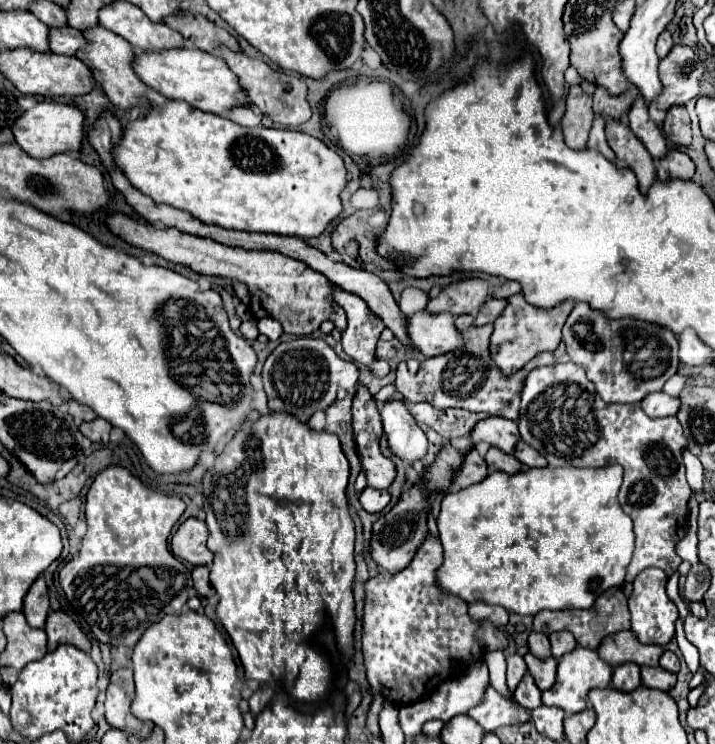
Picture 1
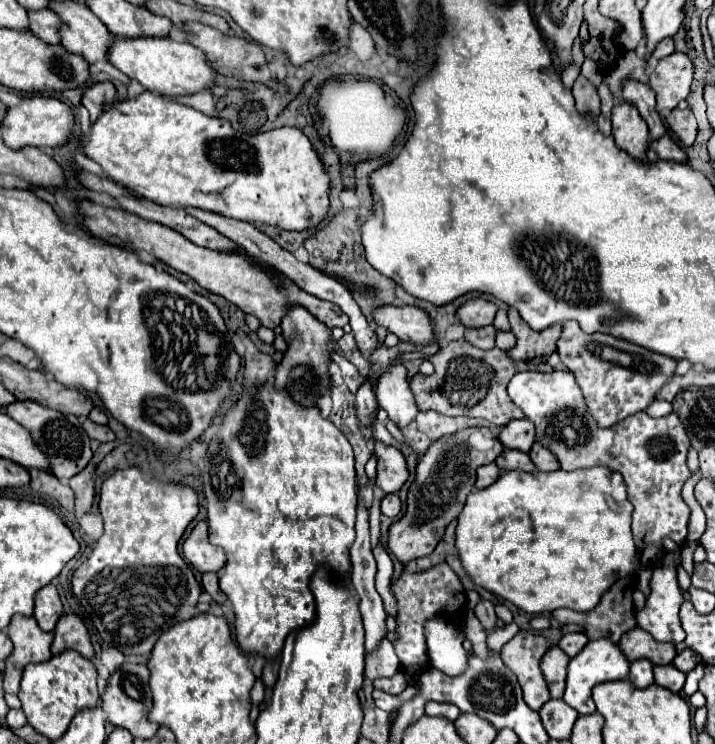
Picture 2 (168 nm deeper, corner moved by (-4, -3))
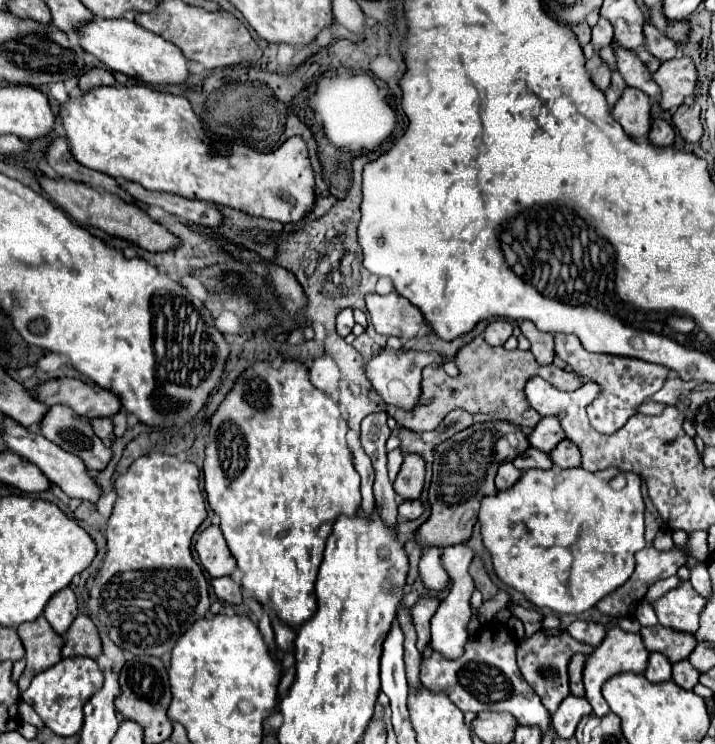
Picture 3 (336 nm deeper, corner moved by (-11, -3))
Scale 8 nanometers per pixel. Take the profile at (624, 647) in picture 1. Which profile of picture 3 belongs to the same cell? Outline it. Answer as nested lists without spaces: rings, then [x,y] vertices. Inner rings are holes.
[[[661,624],[641,628],[641,638],[643,638],[643,644],[647,646],[649,652],[665,654],[671,664],[685,660],[691,654],[691,650],[697,646],[695,636],[669,630]]]

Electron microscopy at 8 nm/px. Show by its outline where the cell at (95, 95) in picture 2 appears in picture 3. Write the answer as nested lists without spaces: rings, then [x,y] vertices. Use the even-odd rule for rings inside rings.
[[[89,70],[85,72],[81,78],[79,78],[79,88],[81,92],[89,92],[91,88],[99,88],[99,86],[113,86],[115,84],[115,78],[109,70]]]

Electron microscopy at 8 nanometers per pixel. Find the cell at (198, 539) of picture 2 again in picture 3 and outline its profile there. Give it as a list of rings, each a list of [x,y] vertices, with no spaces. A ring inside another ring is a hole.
[[[209,526],[205,528],[197,542],[195,542],[195,550],[199,554],[199,562],[201,566],[213,576],[229,576],[235,570],[235,558],[231,556],[225,538],[221,534],[219,526]]]

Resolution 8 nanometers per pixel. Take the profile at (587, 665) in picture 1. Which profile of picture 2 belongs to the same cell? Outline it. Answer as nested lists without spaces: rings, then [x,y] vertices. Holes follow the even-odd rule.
[[[598,638],[598,640],[590,640],[584,650],[574,656],[568,664],[568,678],[566,678],[566,692],[564,692],[564,702],[570,704],[574,710],[578,710],[580,714],[592,714],[596,712],[594,700],[592,700],[592,688],[600,682],[610,682],[610,680],[622,680],[628,678],[630,672],[630,662],[628,658],[622,654],[620,646],[610,642],[610,638]]]

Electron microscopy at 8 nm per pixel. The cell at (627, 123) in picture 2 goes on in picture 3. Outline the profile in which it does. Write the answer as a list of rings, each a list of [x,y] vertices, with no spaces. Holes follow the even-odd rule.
[[[625,88],[619,102],[613,108],[613,118],[623,126],[629,138],[637,140],[649,134],[651,130],[651,104],[647,94],[635,88]]]

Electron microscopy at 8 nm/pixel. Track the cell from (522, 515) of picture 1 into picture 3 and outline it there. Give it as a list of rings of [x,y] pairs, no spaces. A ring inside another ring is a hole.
[[[549,468],[549,470],[527,470],[519,482],[505,492],[483,498],[479,518],[483,546],[491,554],[495,574],[503,584],[521,592],[537,608],[547,608],[555,614],[579,614],[593,608],[603,596],[611,594],[627,582],[633,574],[633,554],[645,548],[645,524],[643,524],[643,496],[641,478],[627,472],[627,486],[613,490],[609,480],[621,474],[617,468],[599,472],[587,472],[583,468]]]

